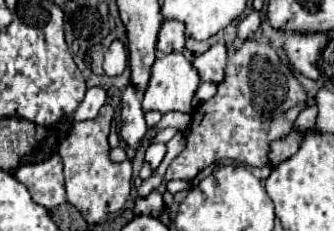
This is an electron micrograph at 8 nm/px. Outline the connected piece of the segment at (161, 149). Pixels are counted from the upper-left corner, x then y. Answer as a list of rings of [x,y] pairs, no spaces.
[[[151,144],[145,152],[145,160],[155,168],[155,166],[161,164],[165,154],[167,154],[167,144]]]

